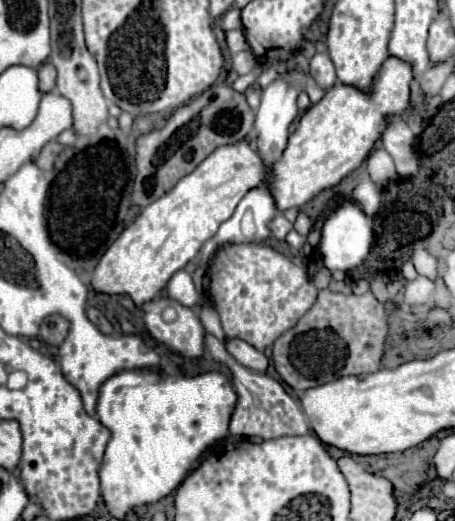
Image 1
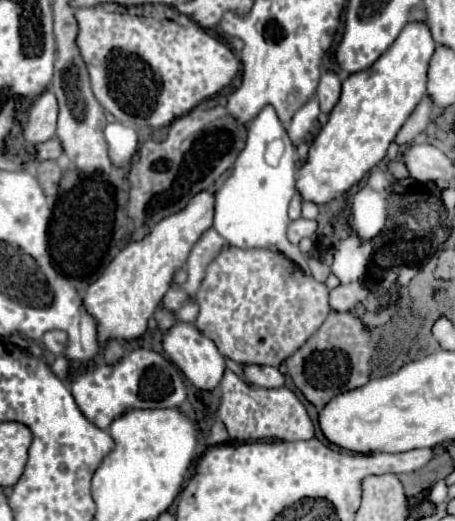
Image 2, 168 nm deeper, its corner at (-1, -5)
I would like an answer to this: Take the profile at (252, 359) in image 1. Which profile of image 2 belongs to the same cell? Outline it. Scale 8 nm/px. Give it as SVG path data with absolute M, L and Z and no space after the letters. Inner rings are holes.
M245 364L243 366L243 376L247 378L247 382L251 382L255 386L261 386L261 388L279 388L285 382L283 374L273 366Z

